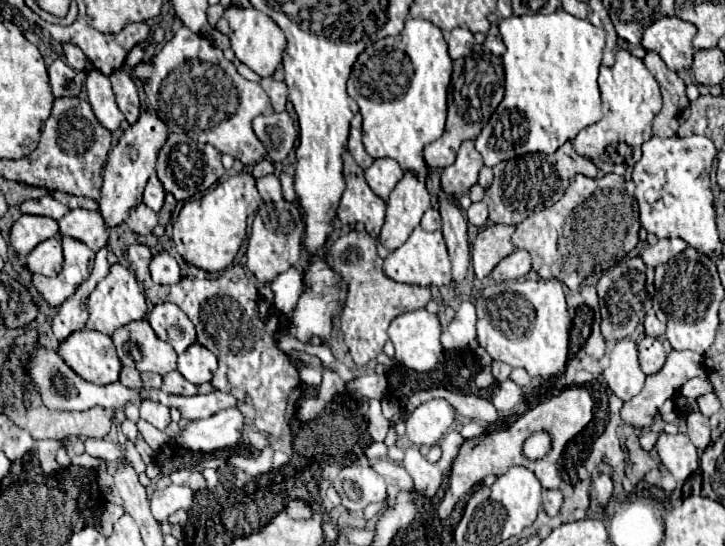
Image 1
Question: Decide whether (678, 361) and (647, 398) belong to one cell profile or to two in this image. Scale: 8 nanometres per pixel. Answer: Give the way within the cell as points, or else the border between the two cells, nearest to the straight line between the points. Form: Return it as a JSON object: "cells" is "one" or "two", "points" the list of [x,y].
{"cells":"one","points":[[664,381]]}

